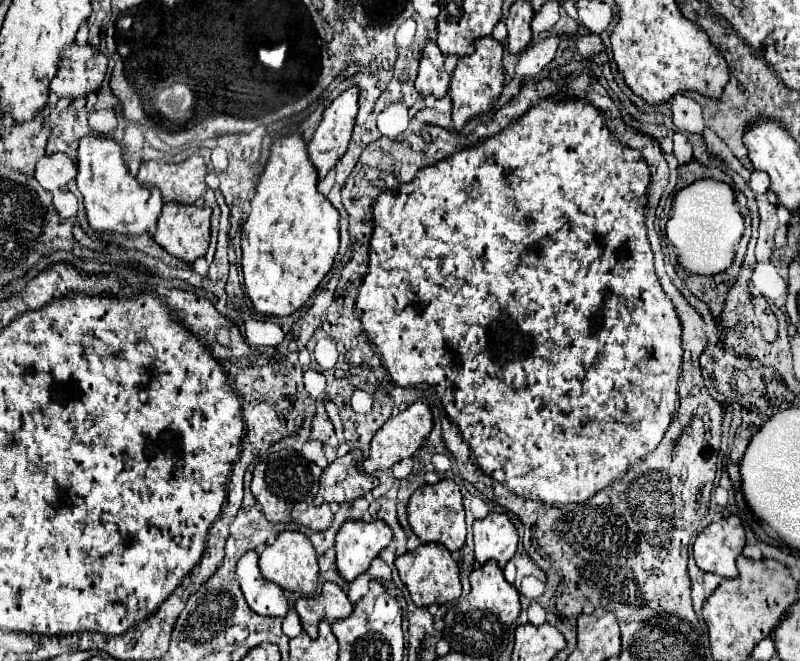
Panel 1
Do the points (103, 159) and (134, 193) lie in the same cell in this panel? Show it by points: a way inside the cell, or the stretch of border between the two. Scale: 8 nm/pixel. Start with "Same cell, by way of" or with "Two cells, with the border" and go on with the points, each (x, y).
Same cell, by way of (121, 179)

